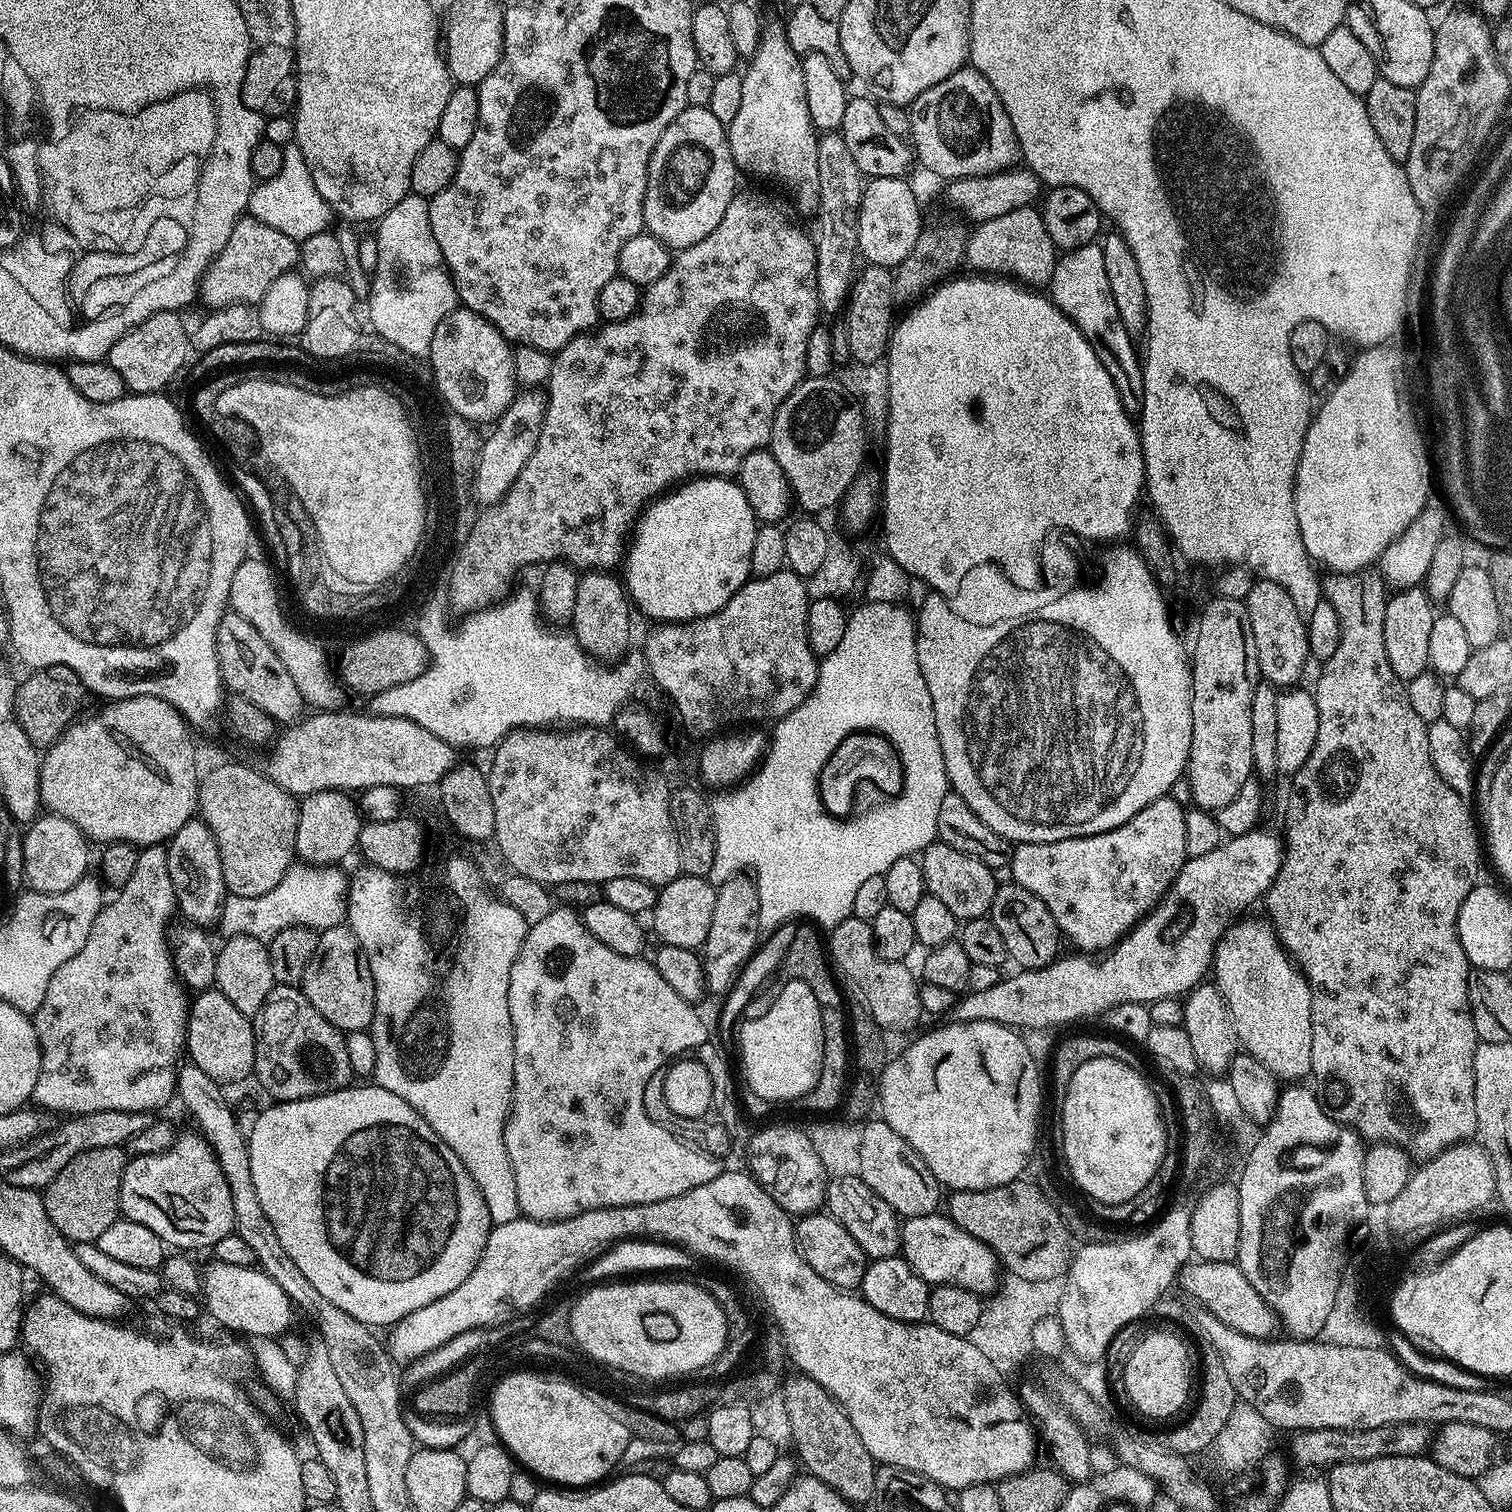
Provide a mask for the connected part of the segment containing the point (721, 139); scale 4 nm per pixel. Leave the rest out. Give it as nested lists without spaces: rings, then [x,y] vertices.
[[[707,107],[682,109],[652,151],[644,199],[645,229],[672,250],[702,242],[722,222],[726,206],[736,197],[736,176],[726,126]]]

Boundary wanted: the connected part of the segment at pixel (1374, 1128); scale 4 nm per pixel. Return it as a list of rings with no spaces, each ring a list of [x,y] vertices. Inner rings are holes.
[[[1376,570],[1328,574],[1325,577],[1322,580],[1322,596],[1334,606],[1334,610],[1338,610],[1340,641],[1338,650],[1334,650],[1329,660],[1323,661],[1321,668],[1324,669],[1314,687],[1318,706],[1318,742],[1314,742],[1310,758],[1306,758],[1304,765],[1291,777],[1292,793],[1288,796],[1288,809],[1284,812],[1284,828],[1288,831],[1286,853],[1278,878],[1274,878],[1266,893],[1266,914],[1281,944],[1288,949],[1289,956],[1296,961],[1312,987],[1311,1075],[1316,1076],[1320,1083],[1322,1096],[1324,1091],[1328,1115],[1359,1132],[1365,1141],[1399,1144],[1411,1157],[1423,1162],[1450,1146],[1471,1141],[1477,1135],[1474,1054],[1478,1041],[1468,1001],[1470,965],[1466,950],[1462,950],[1460,945],[1456,923],[1458,910],[1462,902],[1466,902],[1466,894],[1470,894],[1481,879],[1482,836],[1476,833],[1476,820],[1468,809],[1469,801],[1459,796],[1438,774],[1430,758],[1428,724],[1414,714],[1407,698],[1405,681],[1396,677],[1390,658],[1386,658],[1384,619],[1389,593],[1384,592],[1384,577]]]

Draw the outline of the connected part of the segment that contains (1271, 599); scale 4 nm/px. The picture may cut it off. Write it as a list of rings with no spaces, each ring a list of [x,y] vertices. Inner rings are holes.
[[[1260,578],[1255,582],[1246,595],[1246,603],[1260,675],[1269,684],[1295,685],[1304,672],[1304,663],[1310,660],[1307,623],[1298,614],[1298,606],[1294,606],[1294,598],[1290,598],[1287,588],[1274,580]]]

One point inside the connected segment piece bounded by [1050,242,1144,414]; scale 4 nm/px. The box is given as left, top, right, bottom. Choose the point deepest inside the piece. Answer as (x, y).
(1080, 289)

